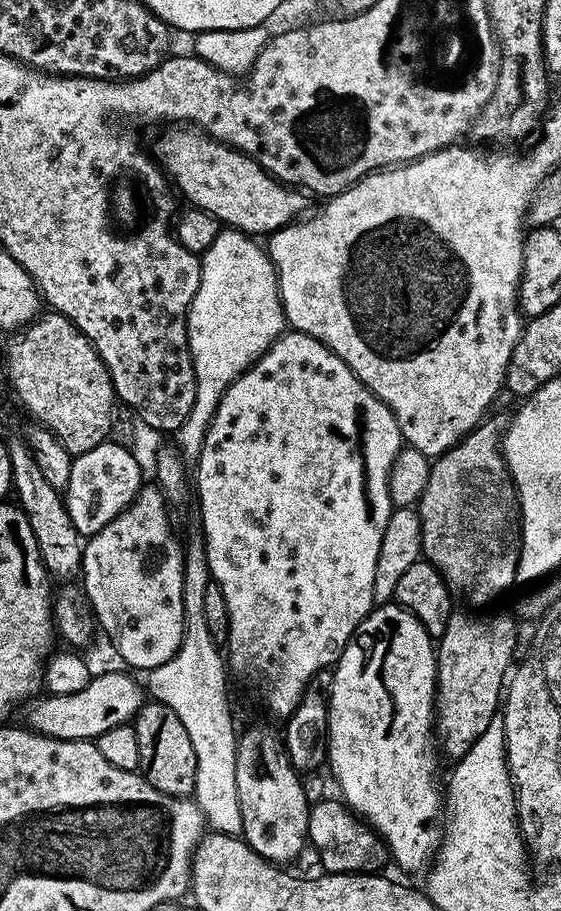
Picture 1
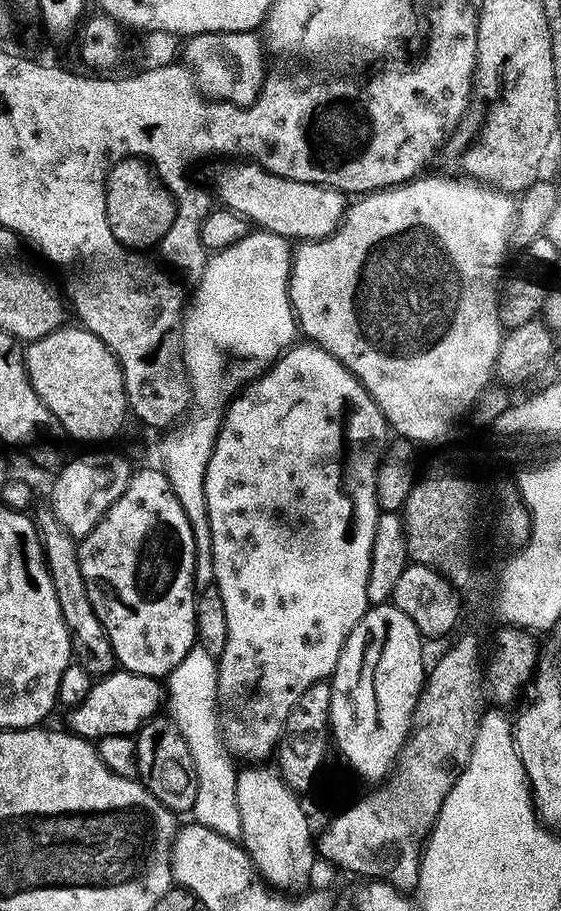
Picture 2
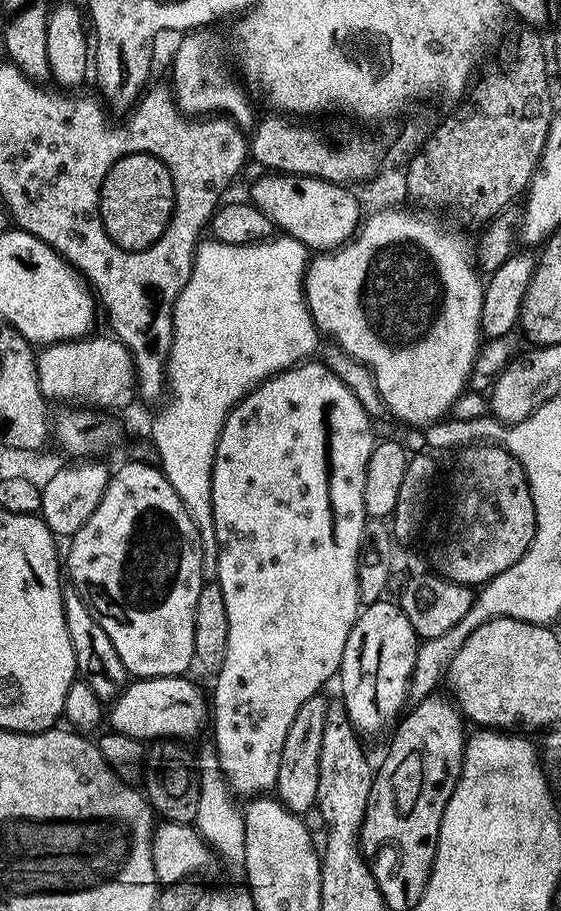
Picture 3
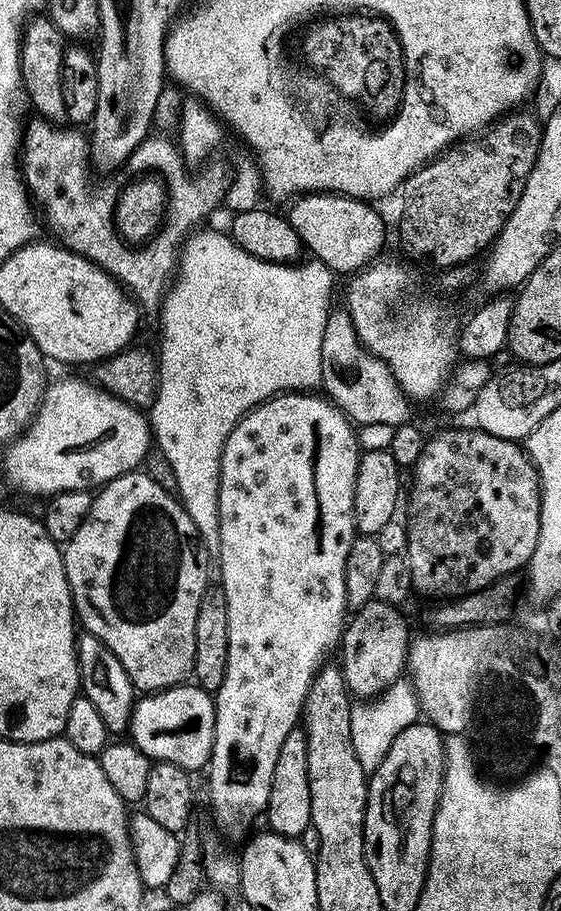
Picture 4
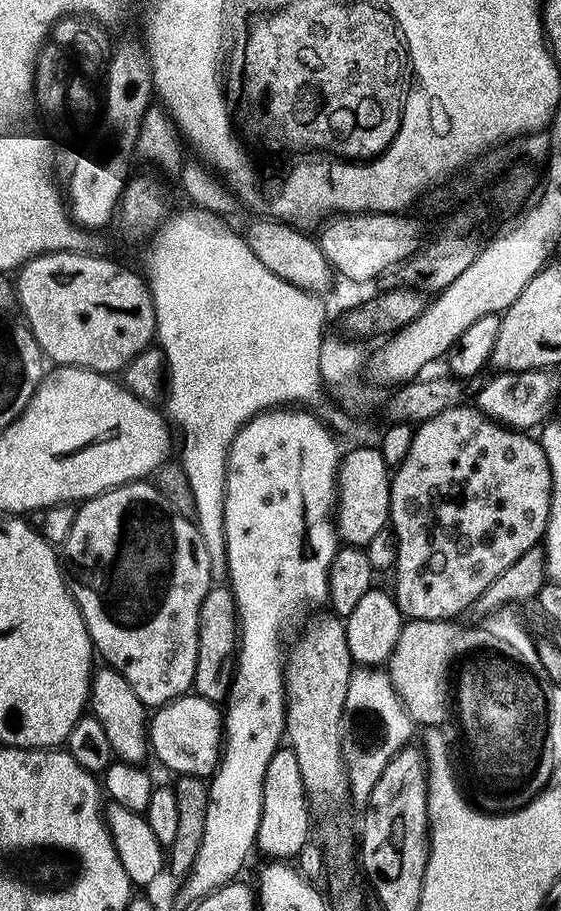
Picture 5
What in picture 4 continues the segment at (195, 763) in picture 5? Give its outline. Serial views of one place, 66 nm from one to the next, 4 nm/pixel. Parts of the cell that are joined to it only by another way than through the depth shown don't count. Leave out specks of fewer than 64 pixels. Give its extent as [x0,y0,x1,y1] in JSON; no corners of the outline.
[127,682,216,774]

